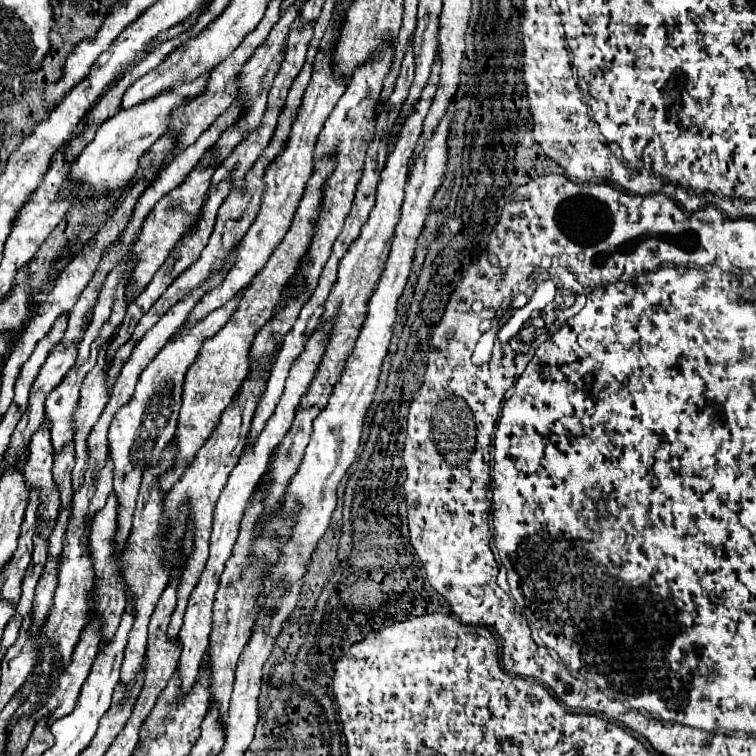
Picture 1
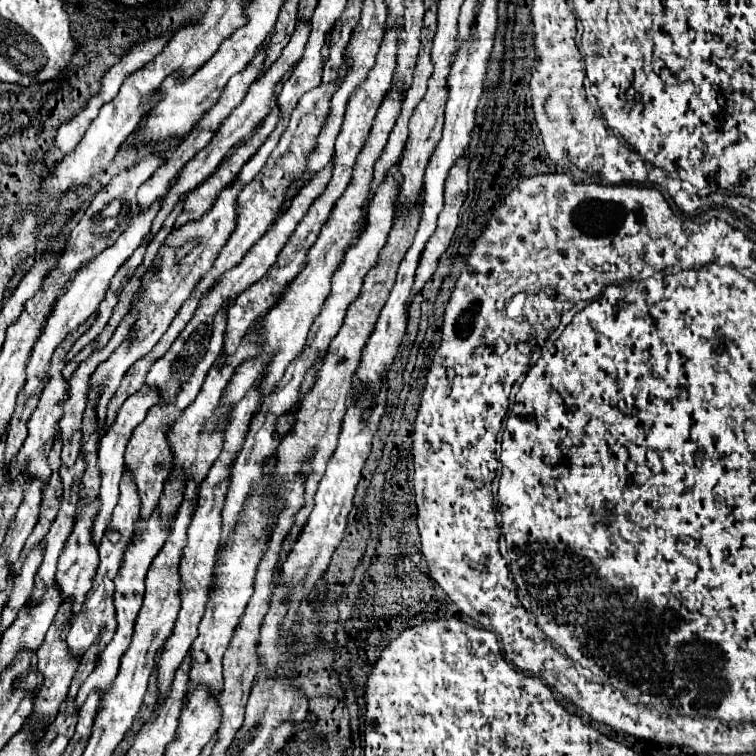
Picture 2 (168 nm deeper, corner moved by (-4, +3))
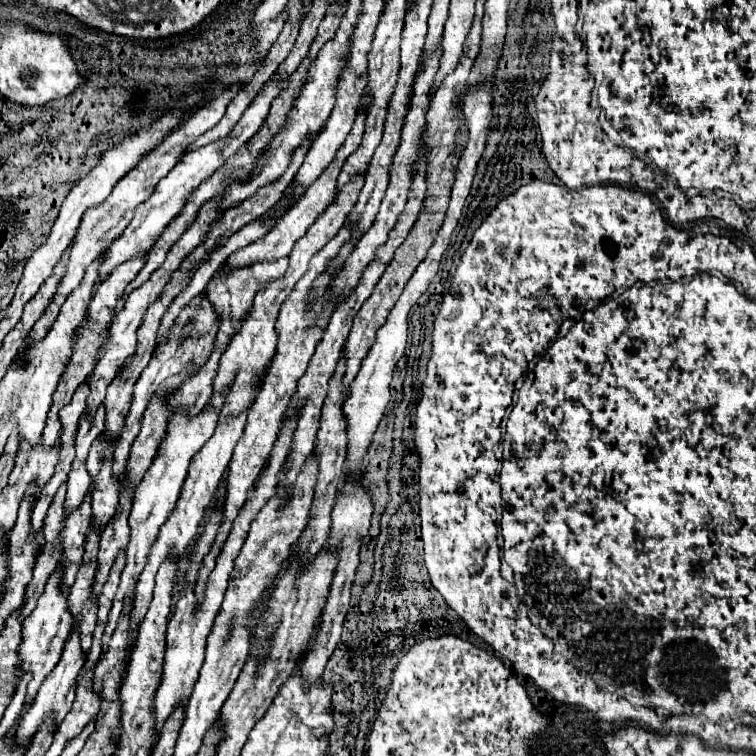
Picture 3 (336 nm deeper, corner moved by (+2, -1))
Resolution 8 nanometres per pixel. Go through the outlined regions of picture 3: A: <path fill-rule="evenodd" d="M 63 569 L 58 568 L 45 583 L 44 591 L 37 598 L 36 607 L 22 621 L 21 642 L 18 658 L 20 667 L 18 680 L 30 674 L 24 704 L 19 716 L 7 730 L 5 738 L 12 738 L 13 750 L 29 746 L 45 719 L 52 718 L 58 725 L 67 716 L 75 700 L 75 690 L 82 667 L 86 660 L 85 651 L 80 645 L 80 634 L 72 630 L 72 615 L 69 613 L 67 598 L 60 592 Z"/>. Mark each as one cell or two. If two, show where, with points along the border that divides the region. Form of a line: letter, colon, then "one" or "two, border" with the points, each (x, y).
A: two, border (72, 630), (58, 661), (37, 687), (31, 705), (21, 716), (12, 737)

